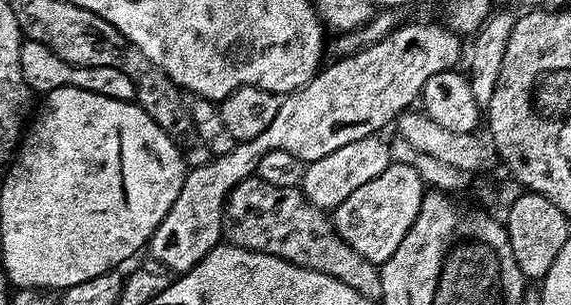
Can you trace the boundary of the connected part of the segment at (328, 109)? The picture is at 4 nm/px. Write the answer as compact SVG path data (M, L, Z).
M408 22L405 26L404 23L397 25L396 29L390 31L382 40L354 54L337 57L335 59L337 62L329 61L327 65L317 70L316 75L304 86L281 97L278 112L274 115L274 121L266 127L266 132L254 136L254 140L237 142L230 152L209 157L207 162L193 166L185 173L182 192L178 192L178 200L174 200L170 212L166 212L162 224L158 224L146 247L147 253L152 253L149 254L151 261L159 262L176 276L195 268L214 247L221 245L224 233L222 220L228 194L239 182L255 175L260 157L266 152L281 150L290 152L290 156L298 156L307 164L314 160L322 160L322 156L330 156L330 152L338 152L338 148L346 148L346 144L354 144L354 140L366 140L366 136L371 134L379 135L383 126L391 127L401 114L417 105L418 99L424 93L426 80L430 80L430 76L438 76L438 72L455 70L461 65L460 42L462 42L461 35L455 34L443 24L435 26L432 22Z

